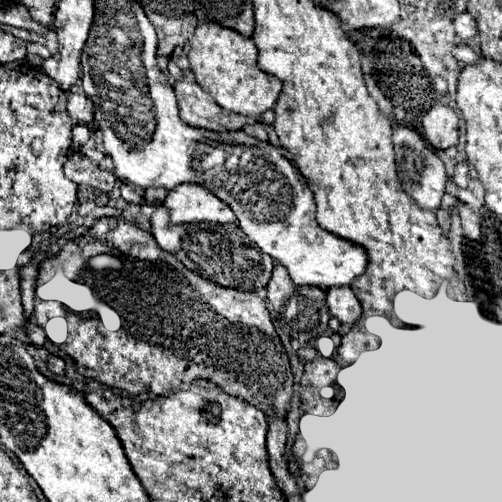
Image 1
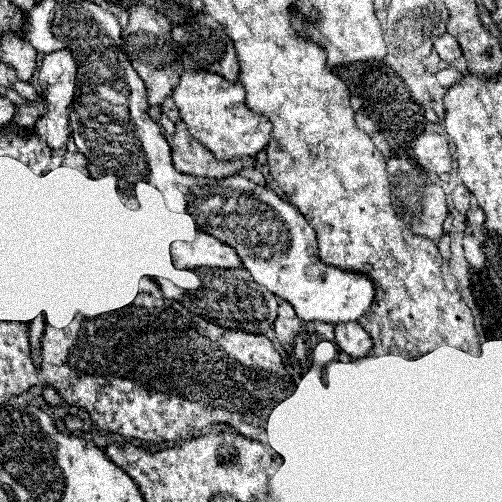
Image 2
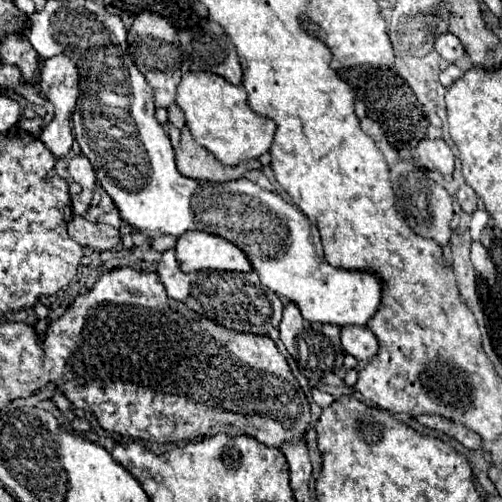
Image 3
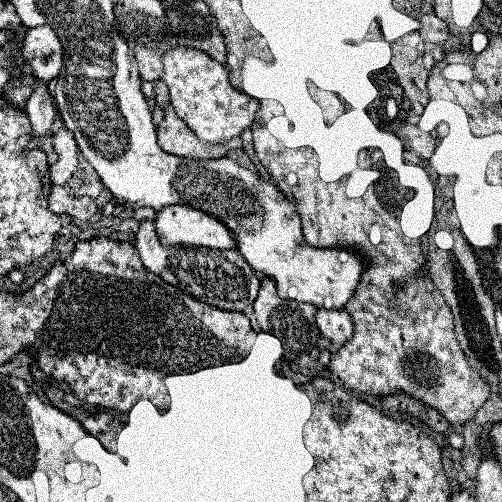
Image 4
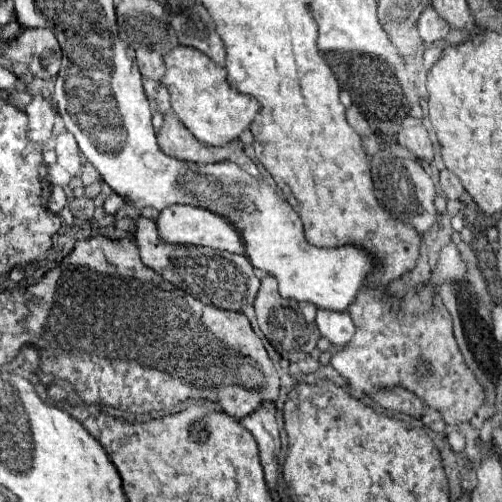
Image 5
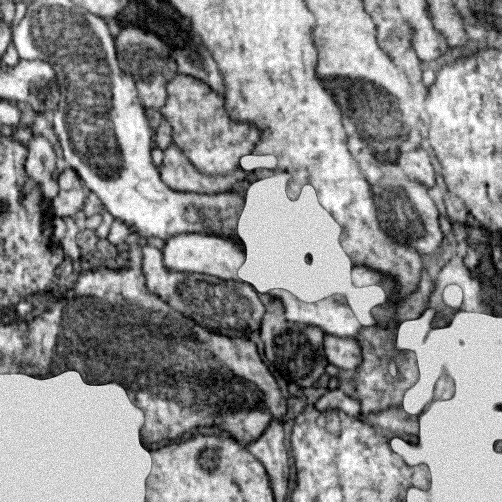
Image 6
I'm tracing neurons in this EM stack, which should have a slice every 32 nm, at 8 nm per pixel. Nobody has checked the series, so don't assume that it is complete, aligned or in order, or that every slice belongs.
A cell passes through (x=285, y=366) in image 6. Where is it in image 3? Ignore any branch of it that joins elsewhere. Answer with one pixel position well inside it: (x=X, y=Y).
(x=317, y=349)

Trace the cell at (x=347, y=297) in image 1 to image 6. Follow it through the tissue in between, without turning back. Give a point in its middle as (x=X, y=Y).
(x=346, y=354)

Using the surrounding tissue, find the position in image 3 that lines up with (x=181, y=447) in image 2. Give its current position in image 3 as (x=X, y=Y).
(x=186, y=449)

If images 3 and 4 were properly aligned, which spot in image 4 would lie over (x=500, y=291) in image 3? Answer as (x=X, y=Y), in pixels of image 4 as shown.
(x=476, y=277)

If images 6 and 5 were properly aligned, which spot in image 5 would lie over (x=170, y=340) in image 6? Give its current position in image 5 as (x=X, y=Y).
(x=164, y=311)

